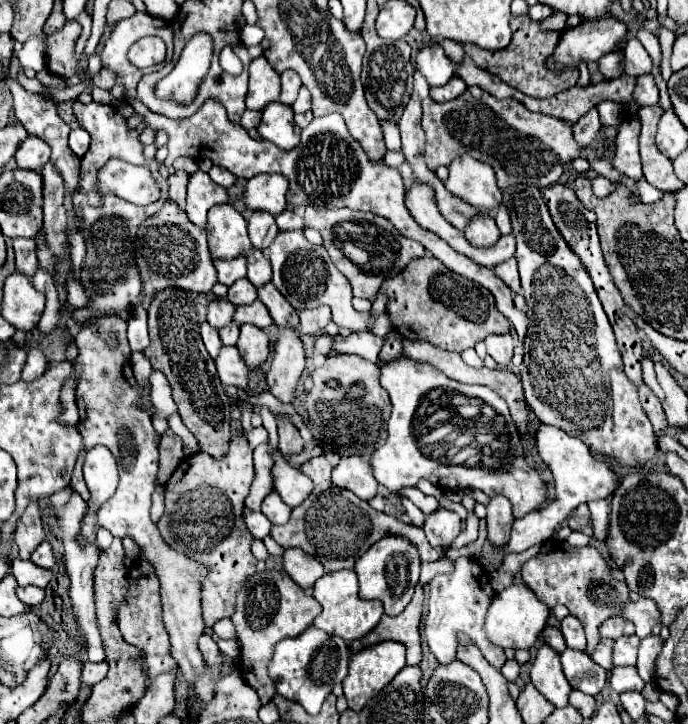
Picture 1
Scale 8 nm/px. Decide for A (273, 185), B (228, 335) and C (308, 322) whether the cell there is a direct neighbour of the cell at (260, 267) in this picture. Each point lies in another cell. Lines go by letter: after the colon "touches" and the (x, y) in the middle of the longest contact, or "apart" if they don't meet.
A: apart
B: apart
C: apart

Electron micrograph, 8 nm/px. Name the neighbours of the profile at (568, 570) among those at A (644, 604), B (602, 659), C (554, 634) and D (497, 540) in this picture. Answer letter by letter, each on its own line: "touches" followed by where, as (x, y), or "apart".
A: touches (623, 607)
B: touches (595, 647)
C: apart
D: apart

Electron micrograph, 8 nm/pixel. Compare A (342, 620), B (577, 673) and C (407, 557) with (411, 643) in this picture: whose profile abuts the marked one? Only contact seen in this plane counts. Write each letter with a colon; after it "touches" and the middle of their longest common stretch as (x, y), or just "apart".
A: touches (368, 631)
B: apart
C: touches (405, 606)

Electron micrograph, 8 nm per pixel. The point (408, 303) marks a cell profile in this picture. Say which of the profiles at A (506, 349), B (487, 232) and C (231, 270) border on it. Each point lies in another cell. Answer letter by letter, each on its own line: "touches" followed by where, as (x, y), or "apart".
A: touches (495, 334)
B: apart
C: apart

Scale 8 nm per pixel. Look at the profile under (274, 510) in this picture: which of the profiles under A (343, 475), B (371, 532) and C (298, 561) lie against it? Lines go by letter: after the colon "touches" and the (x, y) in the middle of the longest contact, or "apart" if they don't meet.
A: apart
B: touches (286, 521)
C: apart

